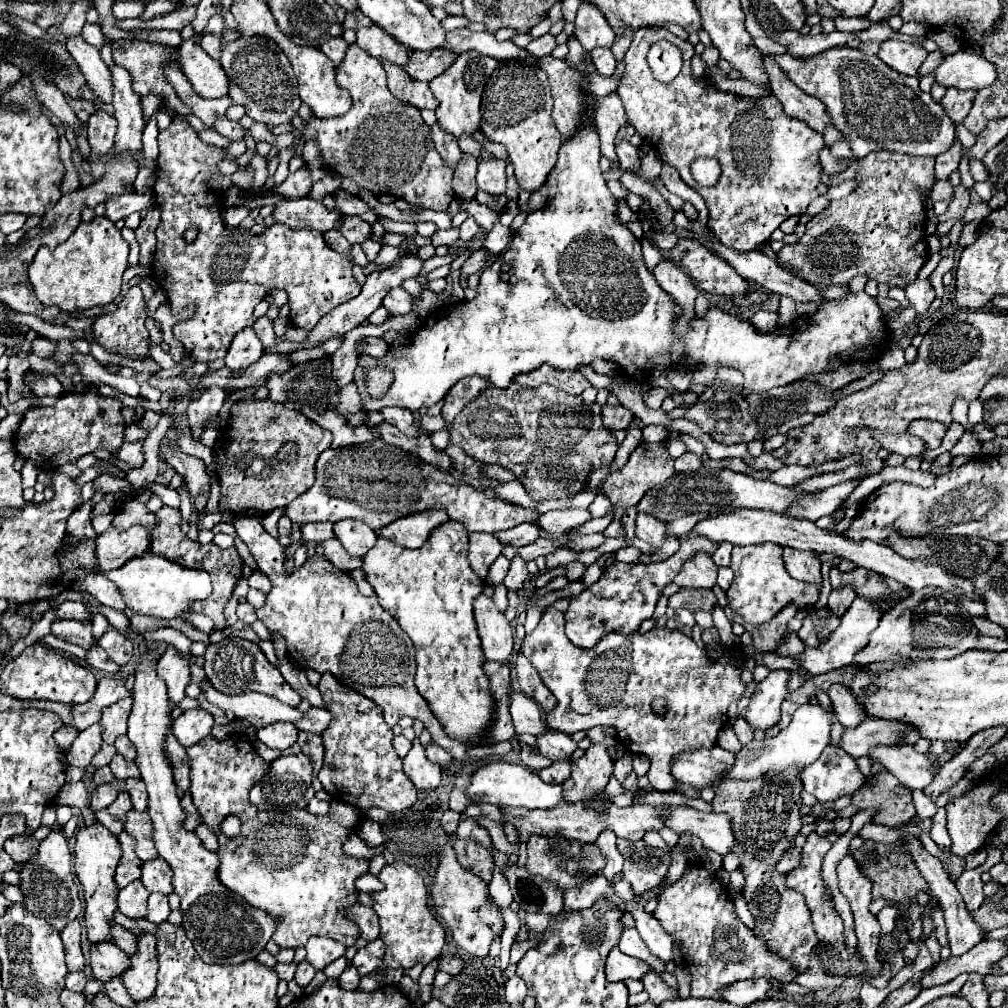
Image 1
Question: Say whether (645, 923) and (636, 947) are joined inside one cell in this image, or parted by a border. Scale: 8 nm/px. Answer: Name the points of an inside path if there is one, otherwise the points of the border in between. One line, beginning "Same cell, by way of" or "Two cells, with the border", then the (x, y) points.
Two cells, with the border (635, 927), (639, 931), (641, 938), (643, 938), (643, 940), (645, 941), (647, 948), (666, 964)

